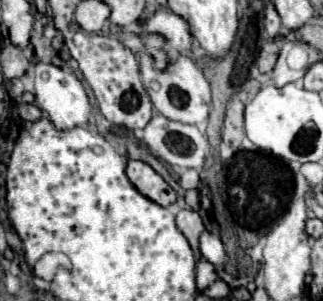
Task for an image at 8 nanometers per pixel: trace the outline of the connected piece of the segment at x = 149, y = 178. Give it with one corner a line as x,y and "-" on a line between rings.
128,161
126,175
132,185
150,201
158,205
170,205
176,201
176,193
172,191
172,187
144,161

